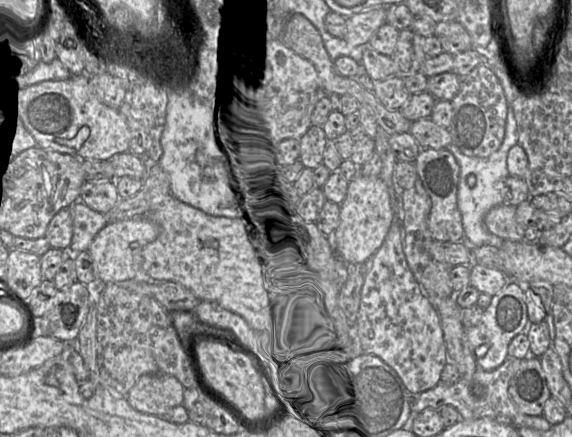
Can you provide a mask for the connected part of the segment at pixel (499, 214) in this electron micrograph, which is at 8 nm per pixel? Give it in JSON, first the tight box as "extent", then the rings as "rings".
{"extent":[484,203,525,240],"rings":[[[503,203],[490,209],[484,217],[489,233],[502,240],[524,240],[525,227],[516,219],[516,207]]]}

